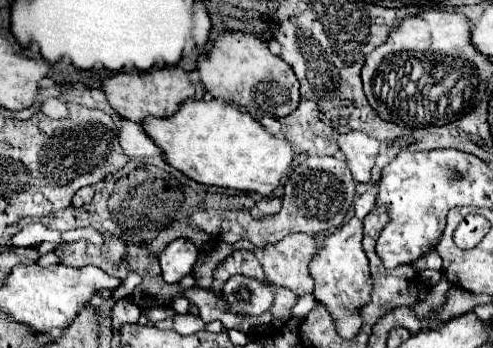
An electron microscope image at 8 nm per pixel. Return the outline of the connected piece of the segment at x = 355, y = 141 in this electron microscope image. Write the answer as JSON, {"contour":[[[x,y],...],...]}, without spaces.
{"contour":[[[349,131],[339,135],[337,145],[345,153],[345,161],[353,173],[353,179],[359,183],[369,181],[371,169],[379,155],[379,141],[371,135],[365,135],[363,131]]]}

